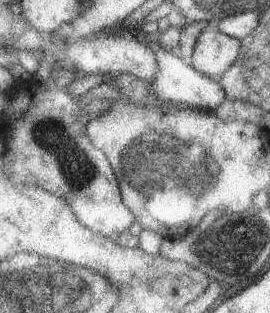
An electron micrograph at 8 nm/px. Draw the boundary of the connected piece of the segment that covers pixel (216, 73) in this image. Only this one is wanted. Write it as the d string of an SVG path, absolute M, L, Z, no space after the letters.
M215 25L209 26L194 53L192 65L201 73L221 80L242 55L242 40L227 35Z

